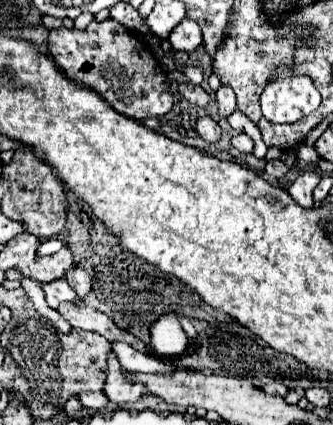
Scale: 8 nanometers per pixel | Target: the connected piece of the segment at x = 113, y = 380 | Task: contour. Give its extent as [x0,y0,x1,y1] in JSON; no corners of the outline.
[104,351,144,405]

